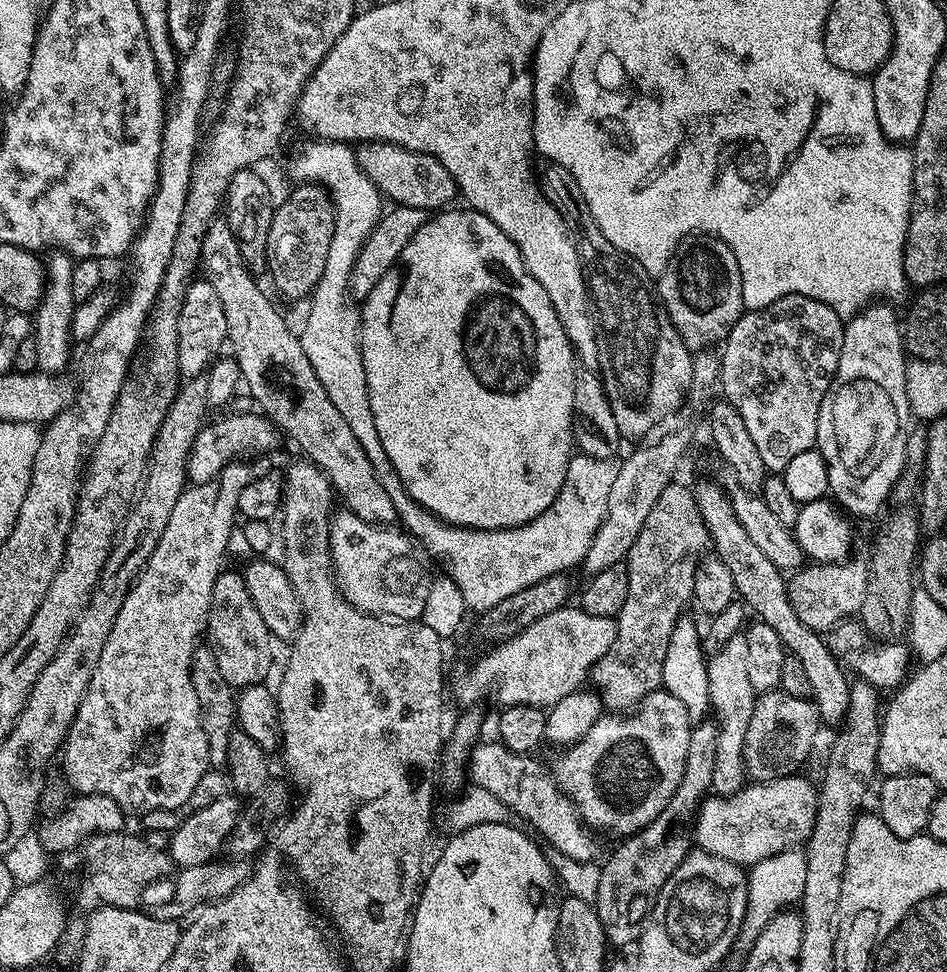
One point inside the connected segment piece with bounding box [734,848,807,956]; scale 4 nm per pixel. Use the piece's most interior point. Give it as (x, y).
(774, 882)

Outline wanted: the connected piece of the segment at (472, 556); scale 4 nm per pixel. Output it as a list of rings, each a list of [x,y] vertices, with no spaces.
[[[312,142],[316,144],[308,144],[301,152],[300,157],[292,164],[292,176],[296,182],[315,182],[327,195],[332,202],[332,211],[336,213],[334,218],[334,232],[332,234],[332,241],[330,242],[330,254],[326,258],[326,270],[322,274],[322,278],[316,283],[316,290],[310,297],[312,305],[308,308],[308,317],[304,320],[304,332],[299,333],[302,346],[306,350],[306,358],[310,358],[310,366],[314,366],[314,374],[318,374],[318,382],[322,382],[322,386],[326,386],[326,394],[330,394],[330,402],[334,402],[338,414],[342,414],[342,419],[350,426],[351,433],[354,438],[358,438],[358,446],[362,446],[362,450],[366,452],[366,458],[370,460],[374,468],[374,474],[378,474],[378,482],[382,482],[383,489],[386,494],[390,494],[390,502],[394,502],[394,510],[396,511],[396,520],[401,524],[403,531],[407,532],[409,536],[415,538],[420,547],[424,549],[425,553],[430,557],[431,563],[443,575],[448,576],[453,582],[454,586],[458,586],[458,590],[462,590],[462,598],[466,602],[466,606],[473,613],[479,614],[490,610],[494,606],[498,606],[498,602],[502,602],[502,598],[510,598],[510,594],[518,594],[518,590],[526,590],[526,586],[534,586],[534,582],[542,582],[542,578],[550,578],[550,574],[558,574],[559,572],[568,572],[572,567],[583,565],[586,558],[586,550],[590,550],[590,542],[594,542],[594,534],[598,534],[598,526],[602,526],[602,518],[606,514],[606,502],[610,502],[610,486],[614,486],[614,478],[618,478],[618,470],[620,464],[612,460],[595,460],[583,454],[573,454],[568,460],[568,469],[566,470],[566,478],[562,490],[558,494],[558,498],[549,506],[542,514],[538,514],[538,518],[534,518],[528,524],[523,524],[517,528],[505,528],[498,532],[481,532],[470,528],[458,528],[453,524],[445,524],[444,521],[433,515],[432,512],[427,512],[424,507],[418,502],[414,502],[414,498],[410,498],[410,494],[404,486],[402,480],[398,478],[398,474],[394,470],[394,466],[390,462],[390,458],[386,458],[386,450],[382,450],[382,442],[378,442],[378,429],[374,427],[374,414],[370,414],[370,394],[366,386],[366,370],[362,366],[362,354],[360,353],[360,308],[354,306],[350,299],[349,280],[351,278],[352,267],[355,265],[355,260],[359,256],[360,248],[366,243],[368,235],[375,229],[382,217],[382,209],[380,210],[380,203],[382,197],[379,190],[374,186],[374,182],[370,182],[370,178],[366,178],[366,174],[358,166],[356,161],[355,151],[347,143],[344,142]]]

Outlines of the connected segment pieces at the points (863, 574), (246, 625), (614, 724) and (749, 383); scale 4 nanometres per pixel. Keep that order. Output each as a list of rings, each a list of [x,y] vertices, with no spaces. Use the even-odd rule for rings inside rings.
[[[849,558],[834,564],[812,562],[791,573],[787,581],[788,597],[794,606],[794,614],[798,614],[806,626],[824,634],[840,620],[847,620],[859,613],[866,598],[867,581],[867,559]]]
[[[221,571],[214,582],[208,607],[206,644],[212,649],[218,670],[222,670],[222,678],[236,690],[265,683],[272,668],[272,643],[274,637],[266,622],[262,622],[262,614],[258,614],[250,592],[246,590],[243,575],[239,571]]]
[[[665,690],[651,692],[644,697],[638,710],[601,715],[581,740],[565,747],[554,767],[556,784],[570,797],[577,814],[589,828],[597,833],[609,832],[612,836],[620,836],[616,838],[627,838],[645,828],[666,802],[670,802],[674,790],[678,790],[678,782],[682,782],[686,770],[692,726],[686,707],[678,698]]]
[[[790,294],[786,298],[778,298],[778,302],[766,306],[762,310],[745,311],[744,315],[738,318],[738,322],[734,327],[729,330],[728,337],[722,342],[724,352],[721,351],[719,353],[720,374],[718,384],[721,389],[724,387],[724,392],[722,392],[723,399],[732,404],[734,410],[738,410],[738,414],[742,414],[742,423],[745,424],[746,431],[750,434],[750,439],[758,445],[758,454],[762,457],[762,462],[766,462],[769,473],[783,473],[784,468],[790,466],[790,461],[797,454],[816,448],[818,414],[822,406],[822,398],[838,370],[838,358],[840,357],[842,338],[844,337],[844,325],[845,321],[834,310],[830,310],[830,306],[826,306],[826,302],[818,302],[814,298],[806,298],[802,294]]]

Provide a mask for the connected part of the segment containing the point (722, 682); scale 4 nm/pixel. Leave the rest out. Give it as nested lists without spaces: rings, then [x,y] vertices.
[[[742,634],[730,638],[728,642],[716,652],[707,657],[709,674],[709,702],[711,711],[714,713],[716,725],[720,728],[718,734],[718,751],[714,761],[714,778],[712,779],[712,792],[715,795],[726,797],[732,796],[746,784],[744,770],[744,747],[746,746],[746,730],[750,730],[750,714],[754,714],[757,692],[754,686],[750,686],[750,674],[748,668],[748,650],[746,638]]]

